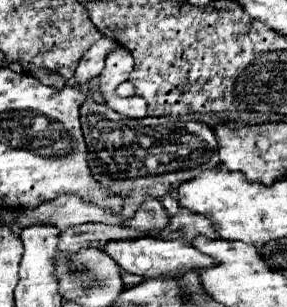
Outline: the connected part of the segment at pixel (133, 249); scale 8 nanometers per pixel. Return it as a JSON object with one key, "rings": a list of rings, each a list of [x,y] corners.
{"rings":[[[139,237],[139,239],[121,239],[121,241],[109,241],[103,247],[103,253],[107,253],[123,271],[141,275],[141,277],[159,277],[159,275],[173,275],[187,269],[197,267],[211,267],[211,257],[199,253],[189,241],[165,241],[159,237]]]}

